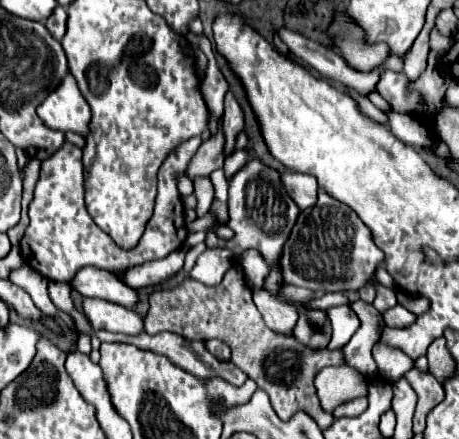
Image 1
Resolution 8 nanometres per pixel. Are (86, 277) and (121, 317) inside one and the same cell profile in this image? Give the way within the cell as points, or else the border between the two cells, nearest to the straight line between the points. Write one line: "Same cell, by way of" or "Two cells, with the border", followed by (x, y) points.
Two cells, with the border (84, 297), (108, 300), (109, 302), (119, 304), (119, 306), (124, 306), (125, 308), (133, 309)

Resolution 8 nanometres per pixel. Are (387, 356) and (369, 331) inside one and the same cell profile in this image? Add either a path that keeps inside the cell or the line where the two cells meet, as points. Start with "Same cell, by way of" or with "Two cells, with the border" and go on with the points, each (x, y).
Two cells, with the border (379, 377), (379, 368), (377, 368), (377, 362), (375, 362), (375, 359), (373, 358), (372, 349), (373, 346), (380, 341)

